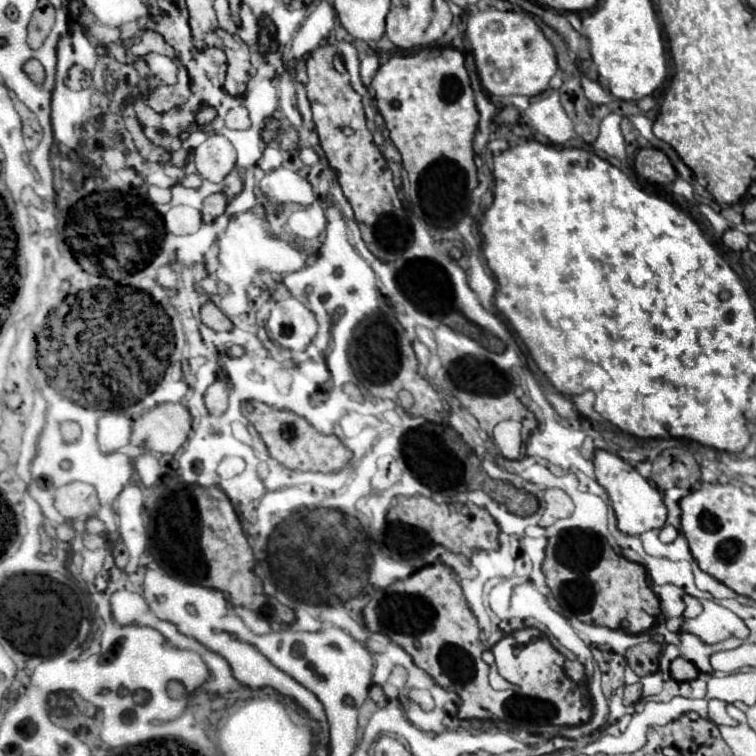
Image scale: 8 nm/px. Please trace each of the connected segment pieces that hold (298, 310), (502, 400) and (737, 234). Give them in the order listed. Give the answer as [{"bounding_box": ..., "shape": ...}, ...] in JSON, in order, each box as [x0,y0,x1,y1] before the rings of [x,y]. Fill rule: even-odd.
[{"bounding_box":[267,297,317,351],"shape":[[[289,297],[275,305],[269,315],[267,329],[273,341],[281,347],[303,351],[317,333],[317,321],[303,303]]]},{"bounding_box":[453,387,537,439],"shape":[[[455,387],[453,393],[461,401],[461,405],[479,421],[479,427],[487,435],[491,435],[493,427],[505,419],[513,419],[523,425],[521,429],[523,439],[527,439],[531,431],[537,429],[535,415],[519,403],[519,399],[511,389],[501,395],[481,395],[481,393],[469,393],[461,387]]]},{"bounding_box":[723,227,749,251],"shape":[[[731,227],[731,229],[727,229],[723,233],[723,243],[733,251],[745,251],[747,245],[749,245],[749,237],[743,231]]]}]

